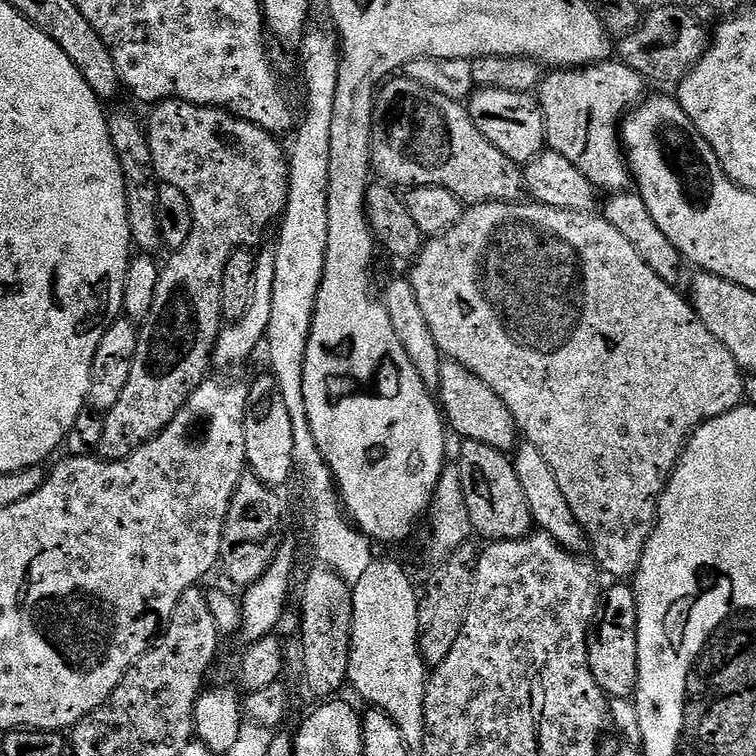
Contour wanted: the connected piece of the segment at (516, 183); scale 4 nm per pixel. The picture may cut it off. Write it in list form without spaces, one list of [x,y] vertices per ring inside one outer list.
[[[397,75],[397,80],[392,80],[380,93],[377,94],[376,100],[374,96],[374,111],[371,113],[372,121],[372,157],[370,159],[371,167],[374,169],[381,181],[387,182],[389,185],[397,186],[396,184],[404,184],[403,186],[415,186],[418,184],[429,184],[430,186],[442,186],[446,190],[450,190],[462,202],[479,203],[485,200],[510,200],[513,202],[519,201],[525,195],[524,173],[521,165],[512,161],[502,154],[502,150],[492,145],[479,132],[477,126],[471,120],[467,107],[461,101],[451,100],[446,98],[446,94],[438,94],[438,90],[430,90],[426,86],[422,86],[418,82],[408,79],[407,76]]]

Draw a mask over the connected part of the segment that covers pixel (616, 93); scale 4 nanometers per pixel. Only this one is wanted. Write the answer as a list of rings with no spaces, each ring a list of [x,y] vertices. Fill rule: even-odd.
[[[608,58],[583,67],[549,71],[538,88],[547,147],[562,154],[577,172],[586,174],[597,189],[606,188],[610,194],[623,192],[630,184],[628,162],[618,139],[618,125],[625,113],[645,95],[646,85],[645,77],[639,76],[631,66],[613,60]]]

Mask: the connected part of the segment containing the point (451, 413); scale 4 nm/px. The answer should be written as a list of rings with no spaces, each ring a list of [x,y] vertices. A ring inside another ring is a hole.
[[[447,358],[441,359],[438,378],[436,379],[440,396],[438,392],[438,404],[442,409],[443,419],[447,427],[452,428],[464,440],[473,440],[482,442],[486,446],[494,446],[494,450],[508,454],[517,447],[518,429],[506,402],[478,378],[466,366],[462,366],[456,360]]]

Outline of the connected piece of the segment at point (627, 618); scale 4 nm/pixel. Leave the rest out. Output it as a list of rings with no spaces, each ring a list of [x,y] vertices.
[[[612,582],[601,591],[592,623],[588,626],[588,661],[596,683],[613,697],[631,697],[636,691],[638,638],[636,594],[627,583]]]

